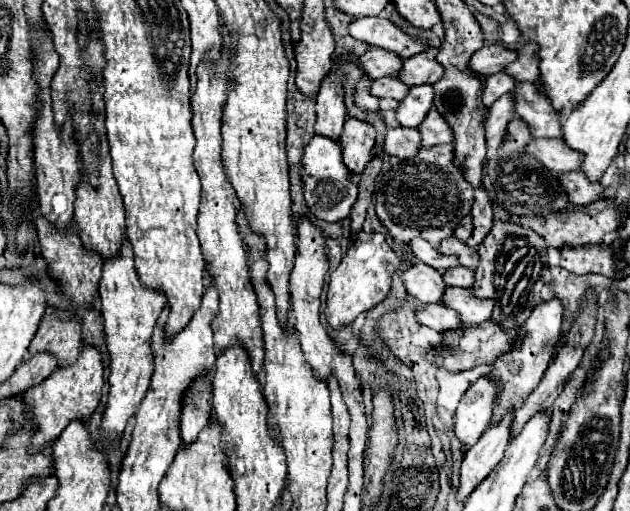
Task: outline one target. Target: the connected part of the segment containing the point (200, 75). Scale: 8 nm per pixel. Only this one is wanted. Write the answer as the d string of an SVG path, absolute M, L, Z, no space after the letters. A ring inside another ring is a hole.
M223 51L221 59L211 65L203 63L197 69L197 89L191 97L191 111L193 111L193 131L195 131L195 169L201 179L201 205L197 215L197 237L201 243L201 251L205 257L205 271L213 279L219 291L219 313L211 321L213 341L217 353L241 345L251 361L251 369L255 375L263 371L263 331L259 321L259 303L249 279L247 267L247 251L243 249L243 241L235 223L237 207L235 207L235 193L223 173L221 163L221 115L223 105L229 91L229 51Z

